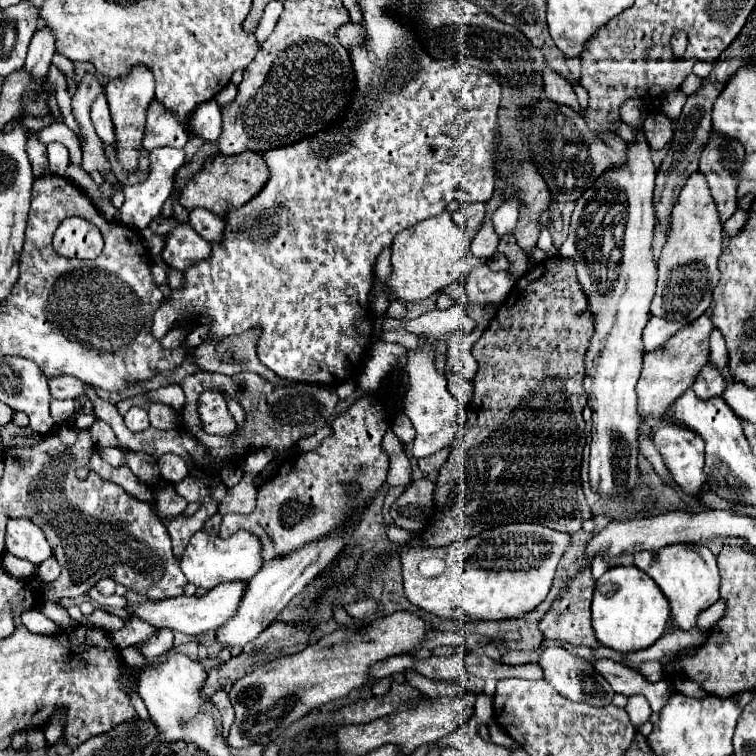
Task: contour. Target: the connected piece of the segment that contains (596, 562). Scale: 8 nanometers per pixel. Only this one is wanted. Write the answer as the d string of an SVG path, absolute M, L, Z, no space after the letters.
M598 554L591 563L591 572L595 579L600 578L609 568L610 564L604 560L601 554Z

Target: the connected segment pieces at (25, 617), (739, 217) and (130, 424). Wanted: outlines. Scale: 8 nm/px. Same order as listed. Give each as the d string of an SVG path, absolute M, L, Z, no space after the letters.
M37 608L23 612L21 621L34 634L55 634L59 630L59 626L55 622L51 622L49 618L45 618Z
M739 208L739 210L729 218L729 222L723 225L723 234L729 234L729 236L737 234L737 232L745 226L747 220L748 211Z
M131 408L125 416L125 426L131 430L131 432L141 432L149 426L149 414L143 410L143 408Z

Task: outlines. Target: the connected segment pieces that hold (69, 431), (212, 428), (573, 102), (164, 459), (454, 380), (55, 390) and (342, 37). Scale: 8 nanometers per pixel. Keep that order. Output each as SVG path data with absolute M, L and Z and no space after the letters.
M67 424L55 426L52 430L56 431L62 442L69 448L74 445L77 440L77 435L73 428Z
M205 390L203 394L199 394L197 400L197 412L199 412L199 420L201 420L201 428L209 434L217 434L217 436L227 436L235 430L235 420L227 410L227 402L223 398L221 392L215 390Z
M545 70L545 96L557 104L573 108L575 112L581 112L581 106L577 102L577 96L575 96L569 80L565 80L561 74L557 74L553 70Z
M163 454L159 458L159 470L161 470L163 480L167 480L171 484L179 484L189 474L185 460L175 454Z
M451 376L451 378L449 378L447 390L449 390L453 396L457 396L463 404L469 402L471 396L473 396L473 384L467 382L467 380L463 380L463 378L457 378L457 376Z
M61 376L61 378L51 378L49 382L53 398L77 398L85 392L85 384L75 378L75 376Z
M349 22L345 26L341 26L341 30L337 32L337 38L339 42L345 46L345 48L353 48L353 46L363 46L367 42L367 34L361 26Z

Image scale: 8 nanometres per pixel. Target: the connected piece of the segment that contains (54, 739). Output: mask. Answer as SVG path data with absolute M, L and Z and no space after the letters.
M55 718L55 720L51 720L47 726L45 726L45 740L47 740L47 744L49 746L53 746L53 744L57 744L59 740L61 740L61 722L59 722L59 718Z

